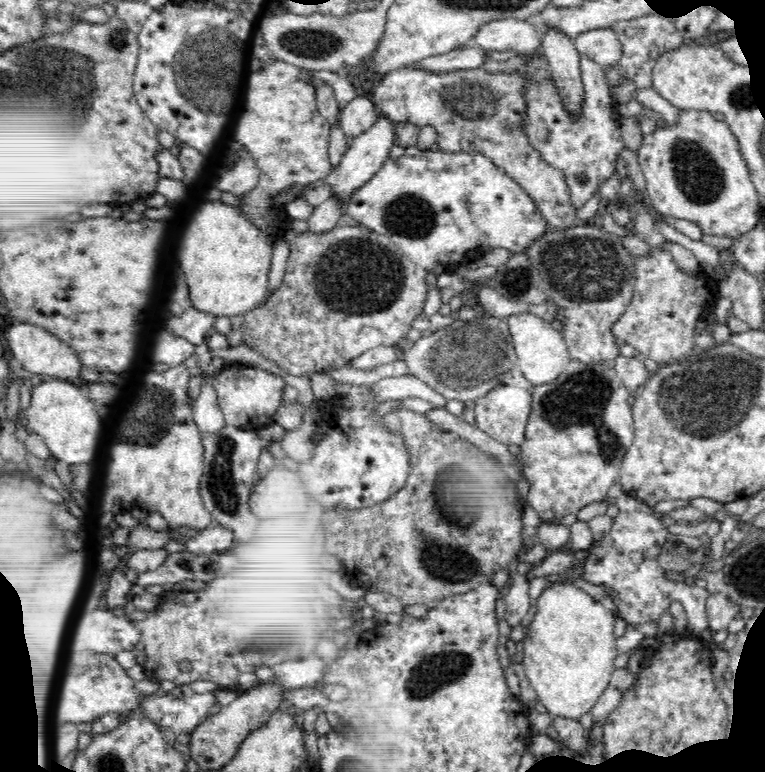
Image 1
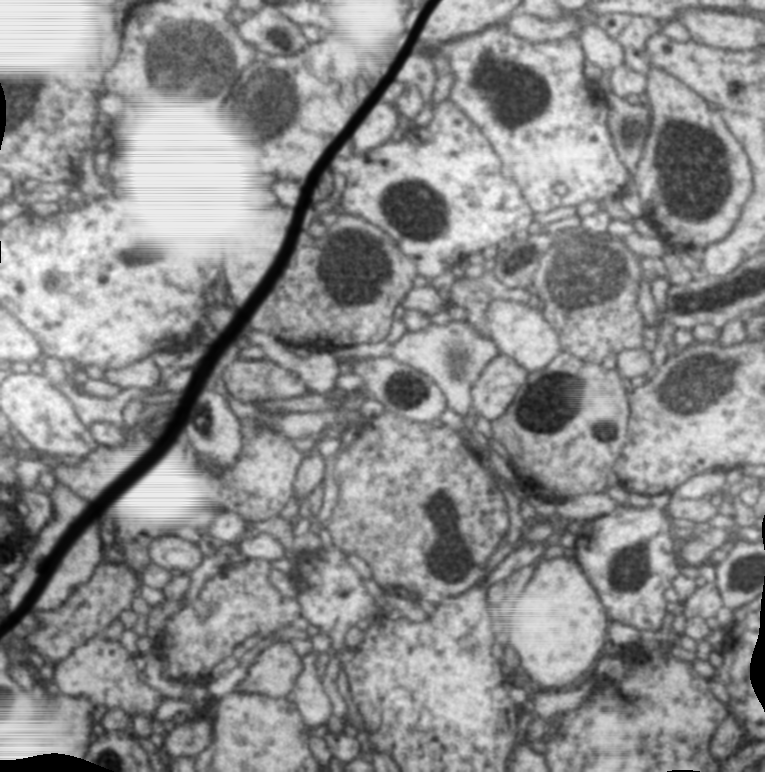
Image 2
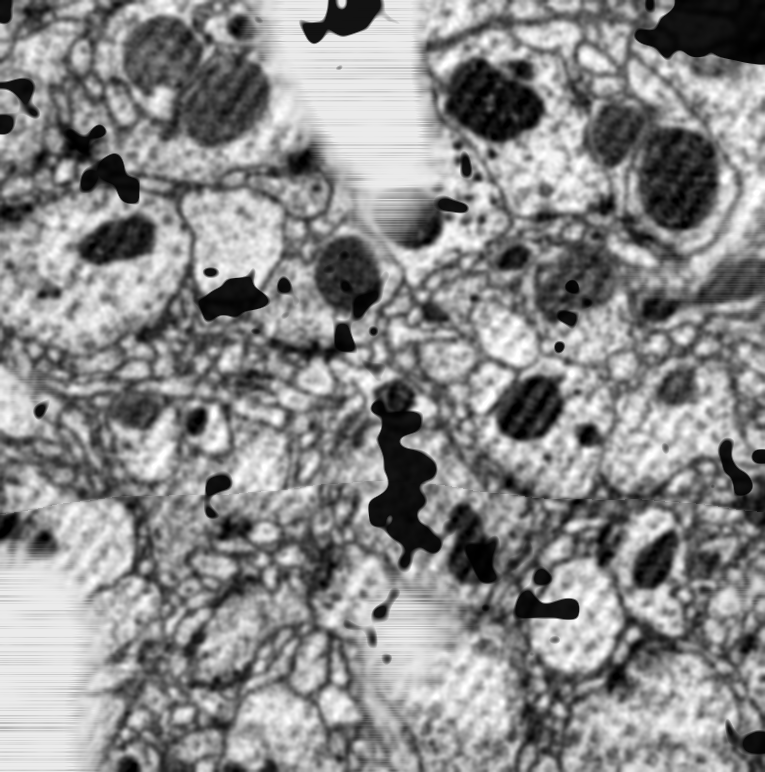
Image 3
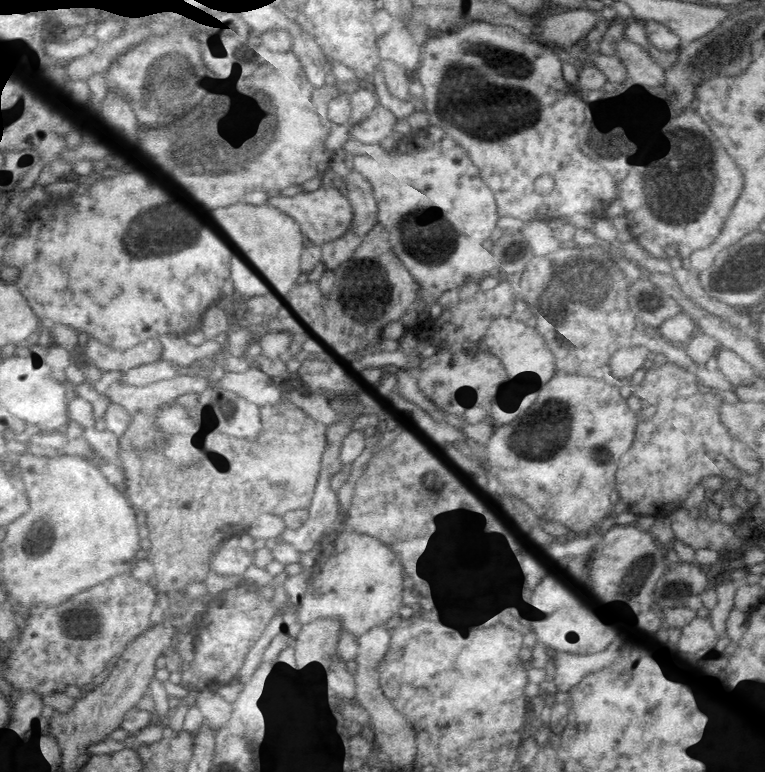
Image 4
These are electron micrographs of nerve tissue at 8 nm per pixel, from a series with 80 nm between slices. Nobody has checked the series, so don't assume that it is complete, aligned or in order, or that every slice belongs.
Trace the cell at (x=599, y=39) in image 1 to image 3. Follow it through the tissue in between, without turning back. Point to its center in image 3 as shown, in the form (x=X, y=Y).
(x=592, y=60)

